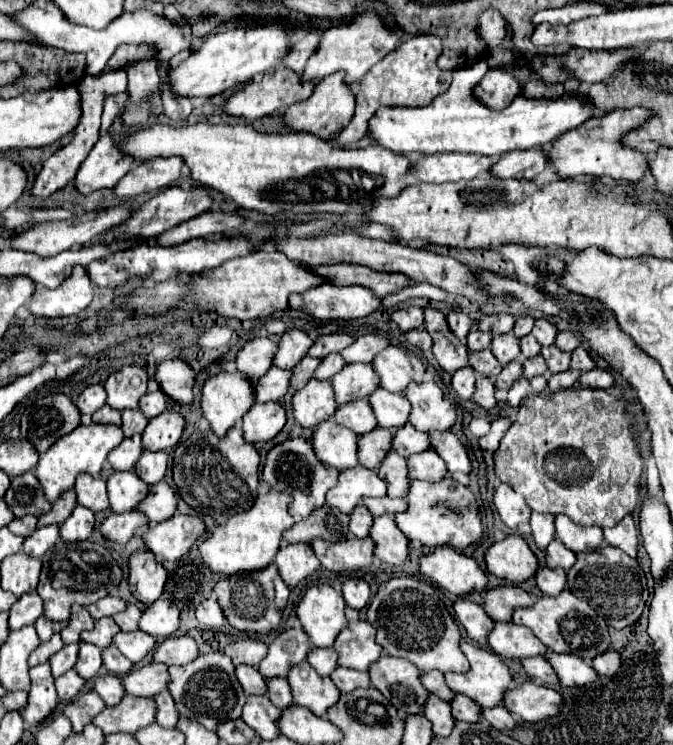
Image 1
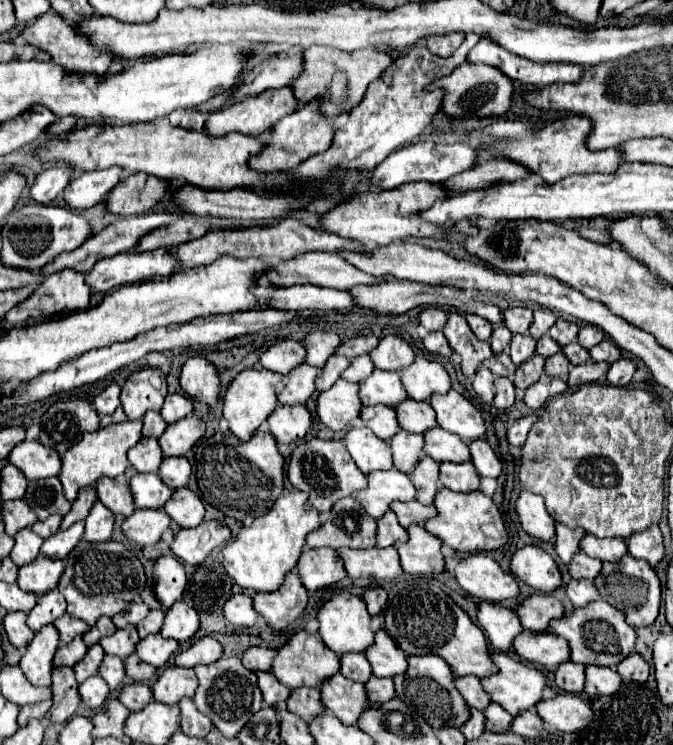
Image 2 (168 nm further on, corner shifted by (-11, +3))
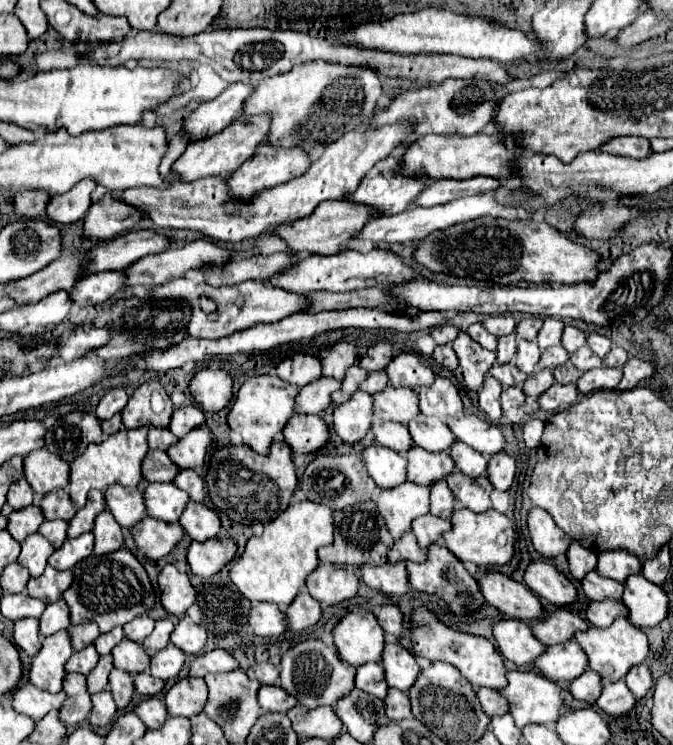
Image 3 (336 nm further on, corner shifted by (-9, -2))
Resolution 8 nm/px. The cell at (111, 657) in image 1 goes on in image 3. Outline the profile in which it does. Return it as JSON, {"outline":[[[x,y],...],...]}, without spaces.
{"outline":[[[141,672],[141,674],[137,674],[137,678],[135,678],[135,690],[137,690],[139,694],[153,696],[153,694],[159,694],[161,688],[163,688],[163,680],[153,678],[153,676],[147,674],[147,672]]]}

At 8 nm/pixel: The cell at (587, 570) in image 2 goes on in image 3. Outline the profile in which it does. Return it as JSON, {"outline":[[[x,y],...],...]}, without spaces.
{"outline":[[[595,570],[587,572],[587,576],[581,580],[581,588],[589,600],[621,600],[621,582],[599,576]]]}

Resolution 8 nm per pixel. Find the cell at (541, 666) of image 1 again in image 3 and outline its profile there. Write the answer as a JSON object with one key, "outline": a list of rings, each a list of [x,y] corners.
{"outline":[[[587,670],[585,674],[577,676],[577,678],[569,684],[569,692],[571,692],[573,698],[577,698],[577,700],[583,700],[583,702],[593,704],[593,702],[597,700],[597,696],[601,694],[601,678],[599,678],[593,670]]]}

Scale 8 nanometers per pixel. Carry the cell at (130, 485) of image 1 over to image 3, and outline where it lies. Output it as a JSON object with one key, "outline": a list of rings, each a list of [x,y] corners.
{"outline":[[[171,482],[149,484],[143,492],[143,498],[147,516],[163,522],[177,522],[181,512],[185,510],[185,504],[189,502],[189,496]]]}

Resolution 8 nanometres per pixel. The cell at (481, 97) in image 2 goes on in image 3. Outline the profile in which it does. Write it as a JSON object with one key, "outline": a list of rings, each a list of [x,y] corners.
{"outline":[[[443,80],[441,84],[429,84],[413,90],[405,90],[391,102],[389,110],[383,110],[373,118],[373,124],[393,124],[399,118],[417,118],[417,134],[477,134],[481,132],[497,114],[499,100],[495,98],[495,88],[487,80]]]}

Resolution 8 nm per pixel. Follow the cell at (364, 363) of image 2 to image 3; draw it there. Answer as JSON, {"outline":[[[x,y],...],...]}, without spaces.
{"outline":[[[377,370],[377,372],[367,374],[367,378],[359,384],[359,390],[375,394],[375,392],[381,392],[385,386],[387,386],[387,376],[383,370]]]}

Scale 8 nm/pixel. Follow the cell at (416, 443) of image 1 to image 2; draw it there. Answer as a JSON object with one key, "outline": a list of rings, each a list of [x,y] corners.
{"outline":[[[435,427],[425,433],[425,451],[435,461],[453,461],[453,463],[471,461],[467,443],[463,443],[455,433],[443,431],[441,427]]]}

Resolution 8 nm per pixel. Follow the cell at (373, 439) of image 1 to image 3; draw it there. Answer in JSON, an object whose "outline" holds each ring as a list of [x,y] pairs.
{"outline":[[[411,446],[407,452],[407,480],[429,486],[435,480],[453,472],[455,464],[447,452],[429,452],[421,446]]]}

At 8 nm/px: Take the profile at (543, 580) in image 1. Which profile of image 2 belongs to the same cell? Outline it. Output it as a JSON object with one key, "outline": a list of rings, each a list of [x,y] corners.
{"outline":[[[577,579],[569,581],[567,595],[569,595],[569,599],[571,599],[571,603],[575,607],[585,607],[587,603],[591,603],[591,601],[601,597],[593,581],[577,581]]]}

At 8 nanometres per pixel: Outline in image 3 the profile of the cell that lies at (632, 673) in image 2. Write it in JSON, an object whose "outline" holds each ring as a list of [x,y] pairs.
{"outline":[[[645,664],[633,666],[633,668],[627,672],[625,680],[627,680],[629,690],[635,694],[635,698],[643,698],[643,696],[647,694],[647,690],[651,688],[651,684],[653,684],[653,680],[651,680],[651,676],[649,676],[649,668],[647,668]]]}

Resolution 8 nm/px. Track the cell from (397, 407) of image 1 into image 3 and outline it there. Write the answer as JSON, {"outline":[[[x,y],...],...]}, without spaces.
{"outline":[[[417,416],[407,424],[407,430],[413,442],[429,452],[447,450],[455,440],[453,432],[449,432],[449,428],[435,416]]]}

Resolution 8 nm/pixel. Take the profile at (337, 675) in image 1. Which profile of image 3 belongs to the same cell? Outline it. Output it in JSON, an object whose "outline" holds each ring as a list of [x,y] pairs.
{"outline":[[[389,688],[387,696],[385,696],[385,714],[391,720],[401,720],[401,718],[411,718],[411,708],[409,708],[409,698],[407,692]]]}

